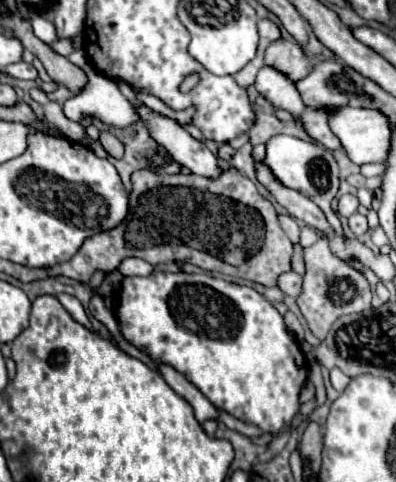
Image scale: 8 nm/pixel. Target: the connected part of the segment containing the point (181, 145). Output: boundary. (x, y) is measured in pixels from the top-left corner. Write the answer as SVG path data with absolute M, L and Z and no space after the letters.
M148 106L136 108L140 110L140 118L148 118L148 130L156 142L160 142L172 156L174 162L188 168L192 174L204 176L204 178L218 178L220 166L218 158L206 148L204 142L194 140L176 120L166 118Z

